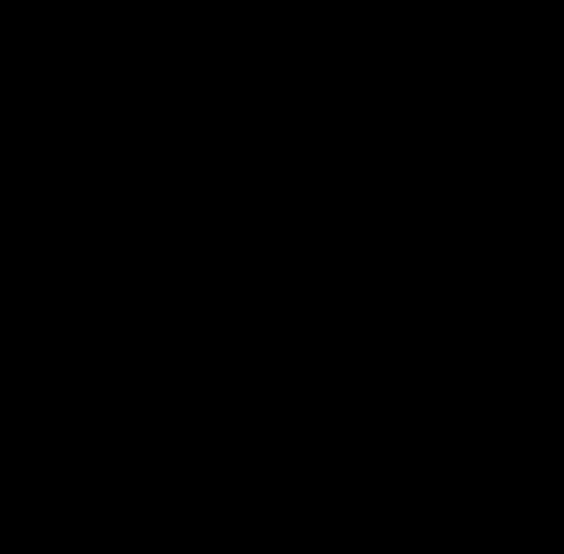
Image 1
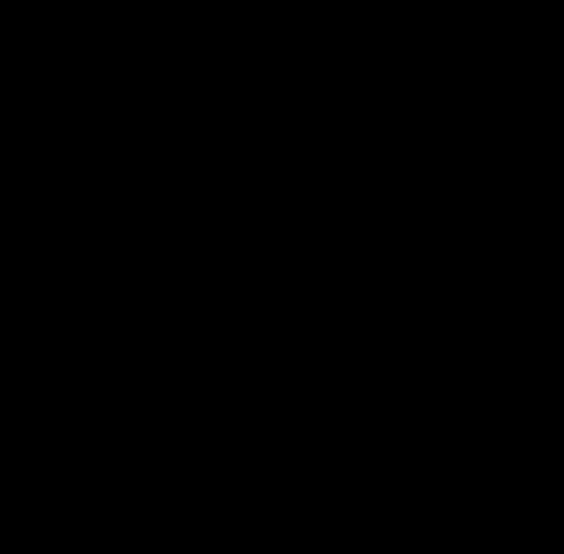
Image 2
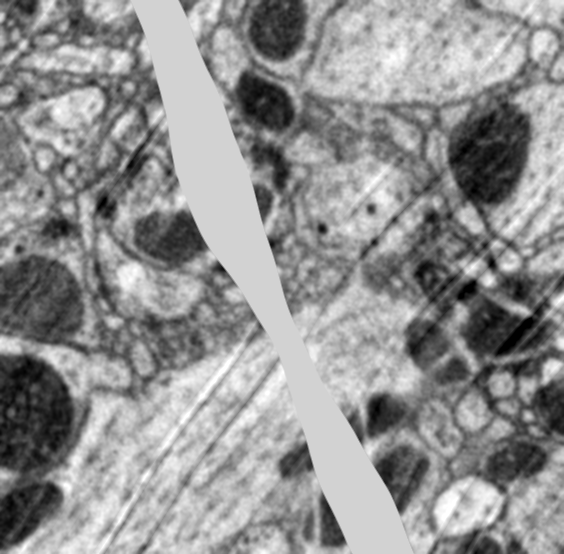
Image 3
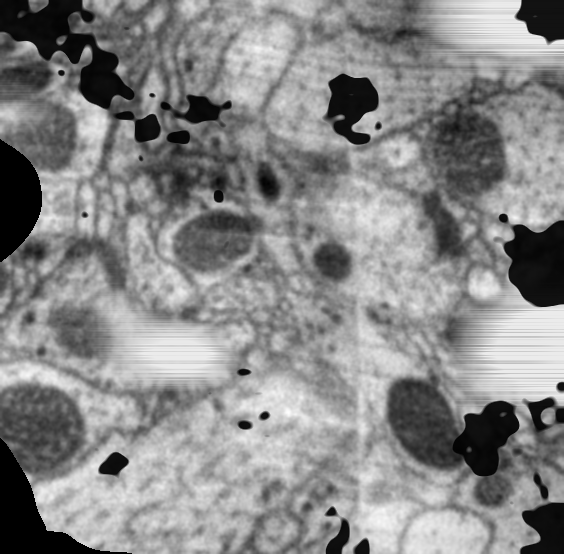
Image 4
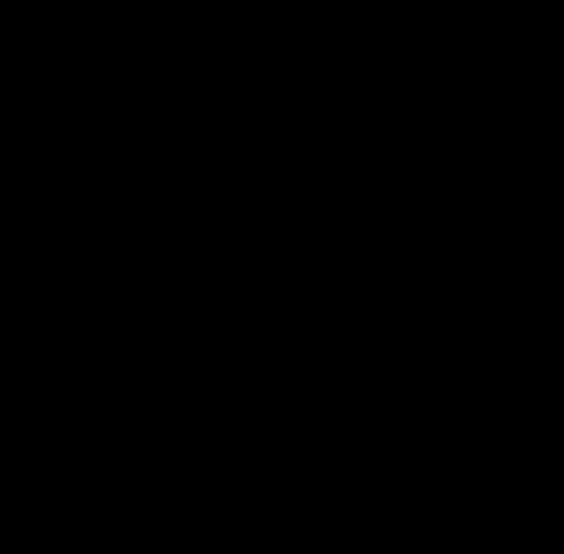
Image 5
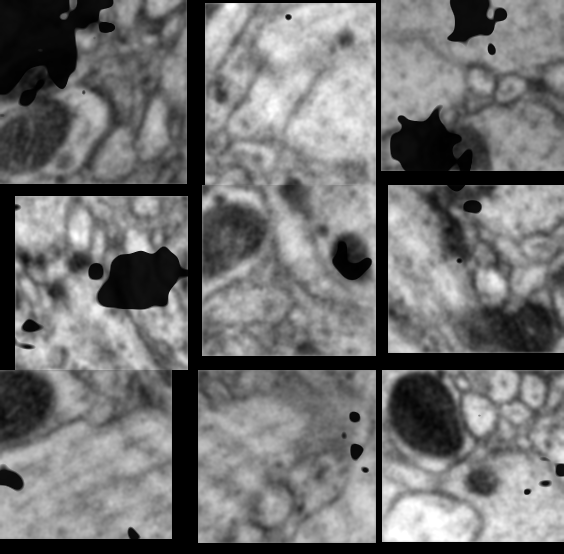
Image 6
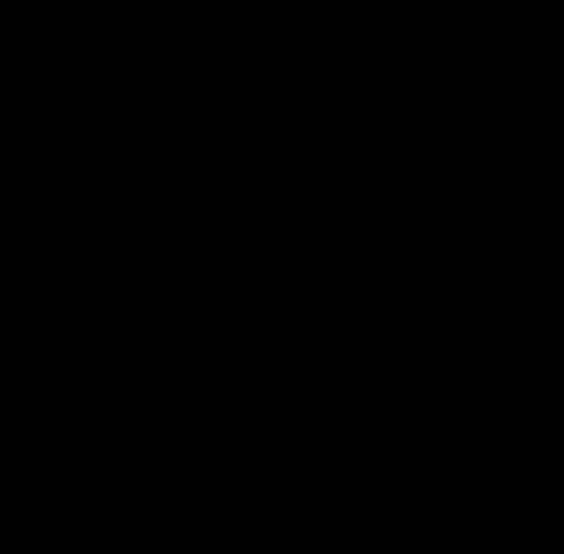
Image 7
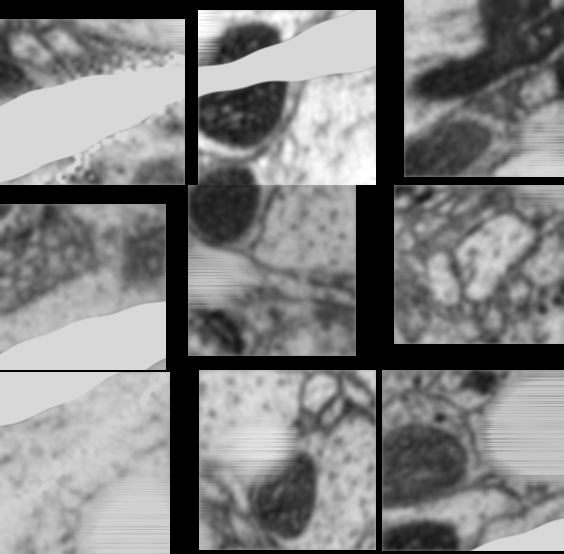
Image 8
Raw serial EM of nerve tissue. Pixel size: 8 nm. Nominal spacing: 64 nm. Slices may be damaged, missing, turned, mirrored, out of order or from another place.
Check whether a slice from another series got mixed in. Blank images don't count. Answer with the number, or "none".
none

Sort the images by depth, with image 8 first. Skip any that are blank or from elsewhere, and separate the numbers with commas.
8, 3, 4, 6

